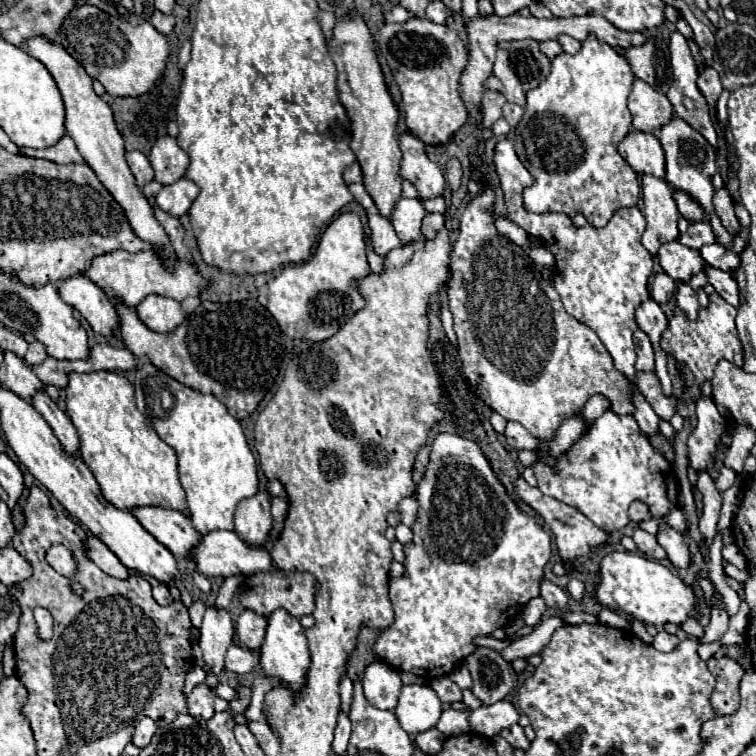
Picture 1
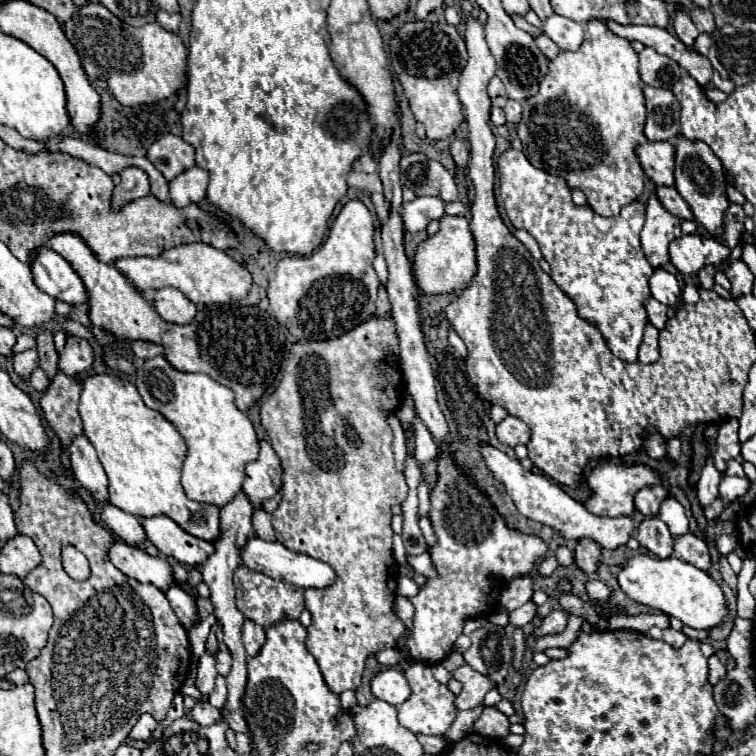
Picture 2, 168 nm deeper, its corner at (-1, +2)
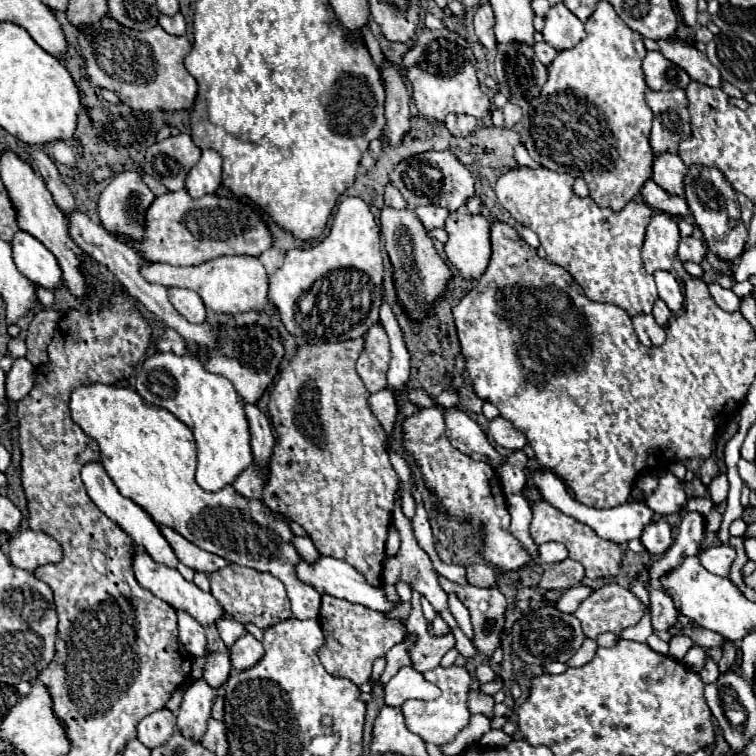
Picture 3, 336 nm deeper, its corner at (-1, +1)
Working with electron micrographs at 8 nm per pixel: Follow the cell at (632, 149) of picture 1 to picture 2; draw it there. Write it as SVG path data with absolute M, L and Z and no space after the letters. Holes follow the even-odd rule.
M648 142L636 148L646 176L656 186L674 186L674 144Z

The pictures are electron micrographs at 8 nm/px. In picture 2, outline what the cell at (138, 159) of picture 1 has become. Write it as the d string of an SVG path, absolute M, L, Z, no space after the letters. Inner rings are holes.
M126 168L120 172L120 184L114 186L112 192L112 210L122 210L128 202L144 198L150 194L150 184L148 184L148 176L144 170L140 168Z

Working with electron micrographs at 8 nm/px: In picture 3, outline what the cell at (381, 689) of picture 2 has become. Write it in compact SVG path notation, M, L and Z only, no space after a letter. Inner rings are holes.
M402 667L386 685L384 685L384 699L386 705L400 707L408 699L422 699L432 701L440 697L440 689L428 683L420 671L412 667Z

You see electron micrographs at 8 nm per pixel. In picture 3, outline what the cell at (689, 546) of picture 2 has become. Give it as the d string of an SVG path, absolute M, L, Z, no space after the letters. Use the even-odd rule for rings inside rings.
M718 545L718 547L708 547L708 549L702 549L698 553L700 557L700 563L714 575L720 575L720 577L728 577L728 571L730 571L730 565L736 557L736 551L728 545Z

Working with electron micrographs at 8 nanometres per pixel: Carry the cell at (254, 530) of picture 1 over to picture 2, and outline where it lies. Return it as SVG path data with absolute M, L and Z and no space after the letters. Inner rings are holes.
M260 440L258 460L246 466L246 480L242 490L248 494L254 508L260 508L264 500L274 496L282 486L280 460L268 440Z

